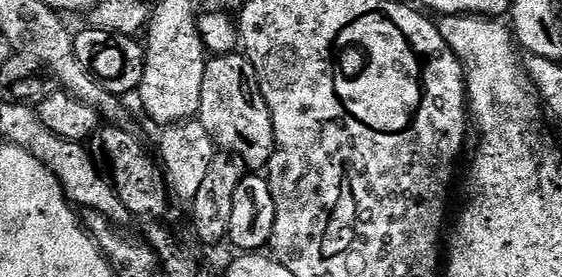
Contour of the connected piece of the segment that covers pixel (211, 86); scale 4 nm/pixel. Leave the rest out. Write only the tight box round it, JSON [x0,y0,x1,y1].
[199,53,277,173]

